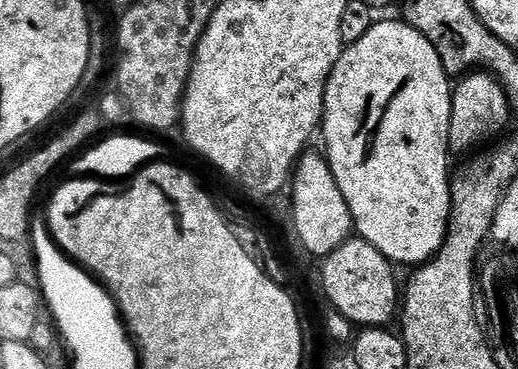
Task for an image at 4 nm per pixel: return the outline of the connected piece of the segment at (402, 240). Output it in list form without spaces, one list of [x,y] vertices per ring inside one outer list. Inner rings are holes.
[[[403,19],[384,20],[373,23],[366,35],[358,38],[358,42],[347,45],[341,51],[338,62],[332,68],[328,85],[324,91],[324,119],[322,121],[322,136],[324,132],[324,148],[330,170],[334,174],[334,182],[338,182],[338,190],[342,190],[342,198],[346,198],[346,206],[350,206],[354,232],[359,239],[370,242],[393,265],[412,264],[419,266],[427,264],[435,256],[436,251],[448,236],[448,219],[452,213],[452,182],[448,159],[448,139],[450,138],[450,110],[452,109],[452,89],[447,70],[442,66],[442,58],[438,58],[438,50],[414,30]]]

